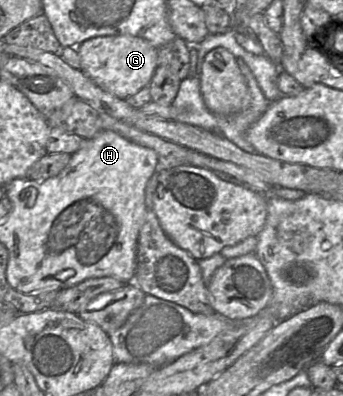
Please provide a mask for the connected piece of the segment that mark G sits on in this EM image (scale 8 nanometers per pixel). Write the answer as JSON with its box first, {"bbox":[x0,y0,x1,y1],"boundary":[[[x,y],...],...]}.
{"bbox":[76,35,158,100],"boundary":[[[129,35],[91,38],[76,48],[81,71],[110,94],[126,100],[146,88],[158,65],[158,49],[148,41]]]}

